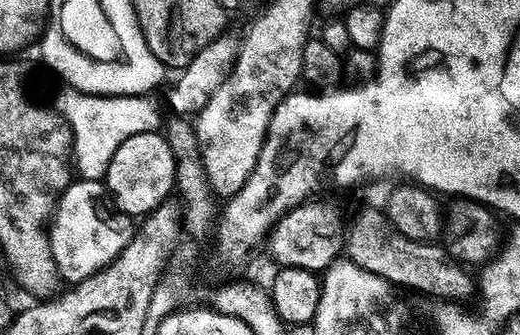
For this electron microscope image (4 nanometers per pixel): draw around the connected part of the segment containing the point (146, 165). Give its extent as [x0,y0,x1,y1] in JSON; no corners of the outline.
[103,131,175,219]

